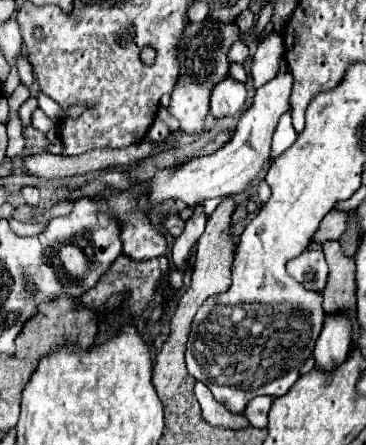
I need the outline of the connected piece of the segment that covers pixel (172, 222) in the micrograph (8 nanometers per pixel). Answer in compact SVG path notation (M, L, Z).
M167 214L165 218L161 218L161 224L173 238L177 238L183 232L183 220L177 214Z

